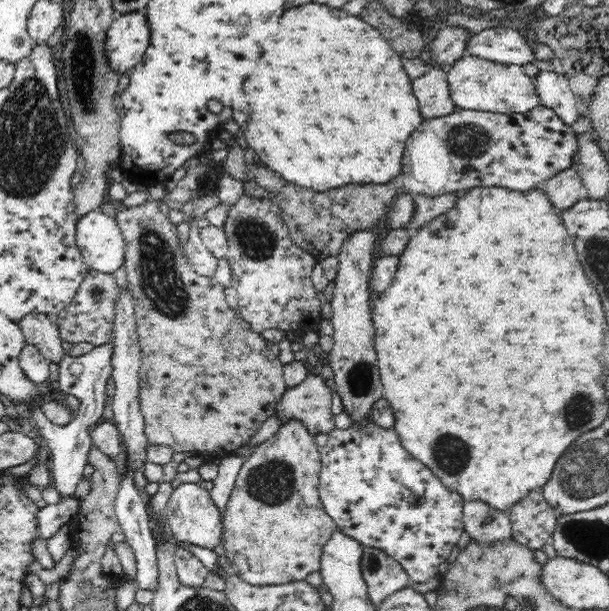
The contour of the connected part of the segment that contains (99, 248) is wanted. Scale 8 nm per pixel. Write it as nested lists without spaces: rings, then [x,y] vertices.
[[[100,210],[84,213],[77,220],[77,247],[90,270],[114,273],[125,264],[125,242],[117,221]]]

